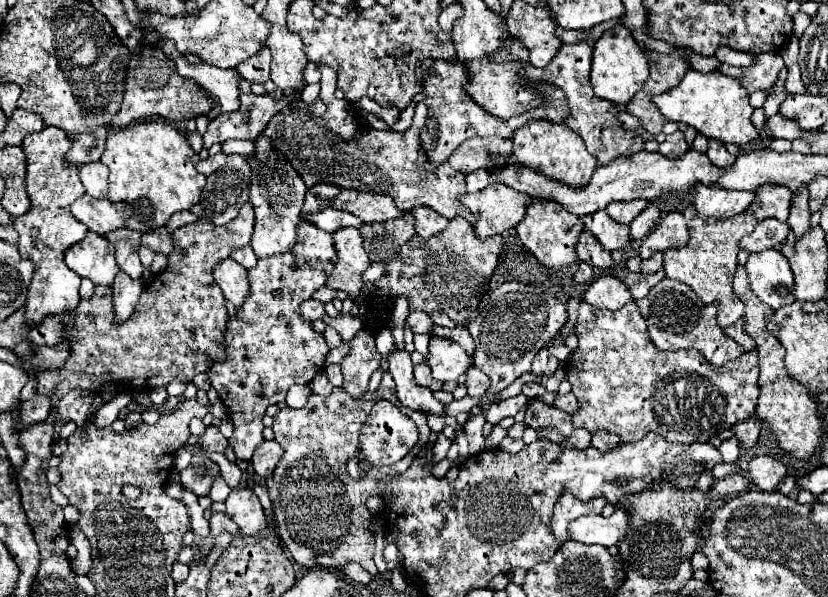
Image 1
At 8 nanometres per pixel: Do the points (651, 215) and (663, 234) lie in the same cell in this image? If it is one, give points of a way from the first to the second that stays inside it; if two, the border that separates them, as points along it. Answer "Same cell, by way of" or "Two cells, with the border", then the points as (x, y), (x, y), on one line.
Two cells, with the border (637, 246), (657, 227), (657, 224), (659, 223), (659, 220), (661, 220), (662, 217)

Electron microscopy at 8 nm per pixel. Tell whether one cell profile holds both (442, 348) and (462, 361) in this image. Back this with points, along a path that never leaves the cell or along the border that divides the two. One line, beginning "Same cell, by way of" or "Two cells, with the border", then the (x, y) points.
Same cell, by way of (452, 355)

